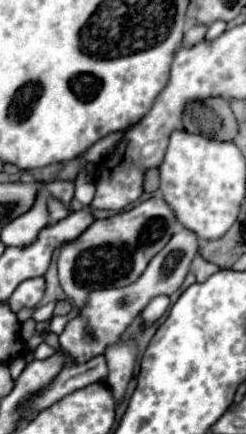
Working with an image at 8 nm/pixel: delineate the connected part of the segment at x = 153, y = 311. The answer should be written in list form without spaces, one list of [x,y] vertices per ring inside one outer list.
[[[156,296],[146,308],[144,312],[140,314],[140,320],[142,320],[142,328],[150,328],[170,306],[170,300],[166,296]]]

